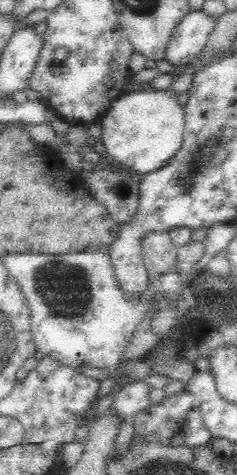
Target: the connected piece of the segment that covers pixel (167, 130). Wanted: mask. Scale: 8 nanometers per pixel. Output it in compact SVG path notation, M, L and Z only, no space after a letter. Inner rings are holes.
M170 88L122 92L111 102L100 120L102 141L99 143L99 149L112 156L128 170L142 175L154 172L166 166L168 160L180 150L185 127L185 112Z

